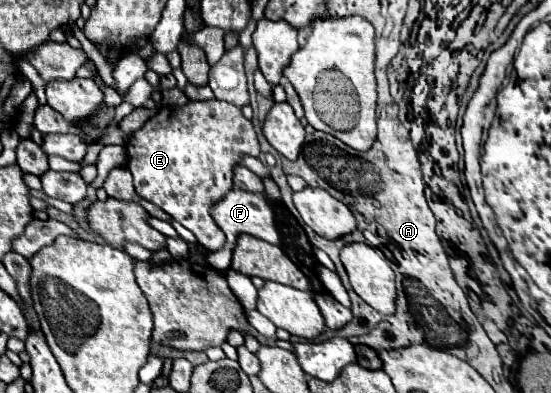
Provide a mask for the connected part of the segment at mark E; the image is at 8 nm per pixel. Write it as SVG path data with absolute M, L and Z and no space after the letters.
M217 98L203 102L187 102L185 106L163 106L155 116L151 116L137 132L133 132L125 144L127 150L127 168L133 174L135 190L141 198L163 208L173 220L181 222L191 230L199 244L209 252L225 244L223 230L215 224L211 208L227 196L233 188L233 168L241 164L243 156L259 156L259 142L253 130L253 124L241 114L241 108L221 102Z

